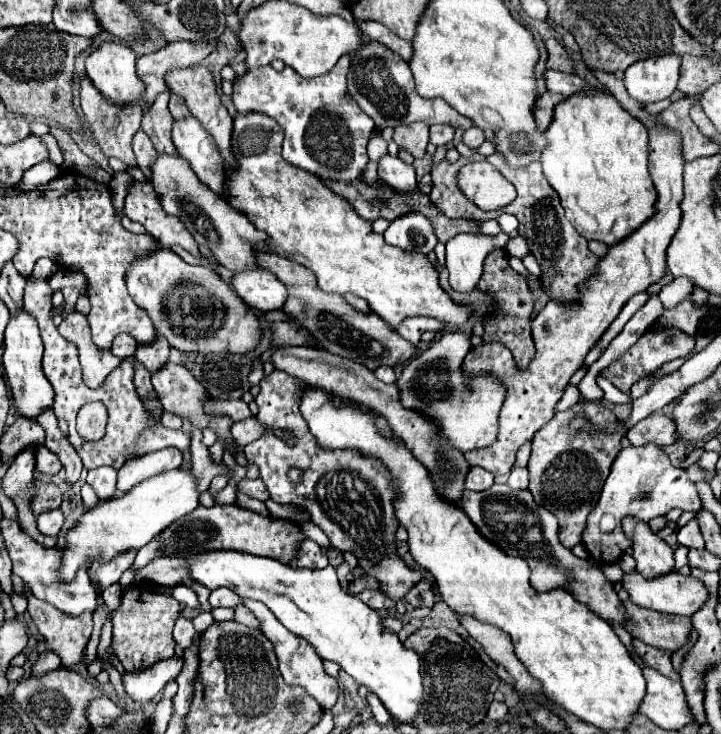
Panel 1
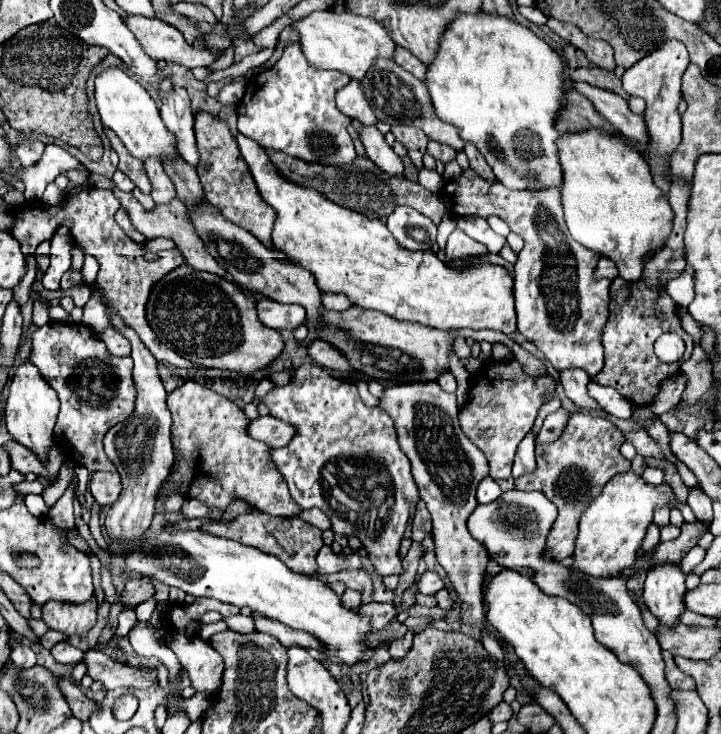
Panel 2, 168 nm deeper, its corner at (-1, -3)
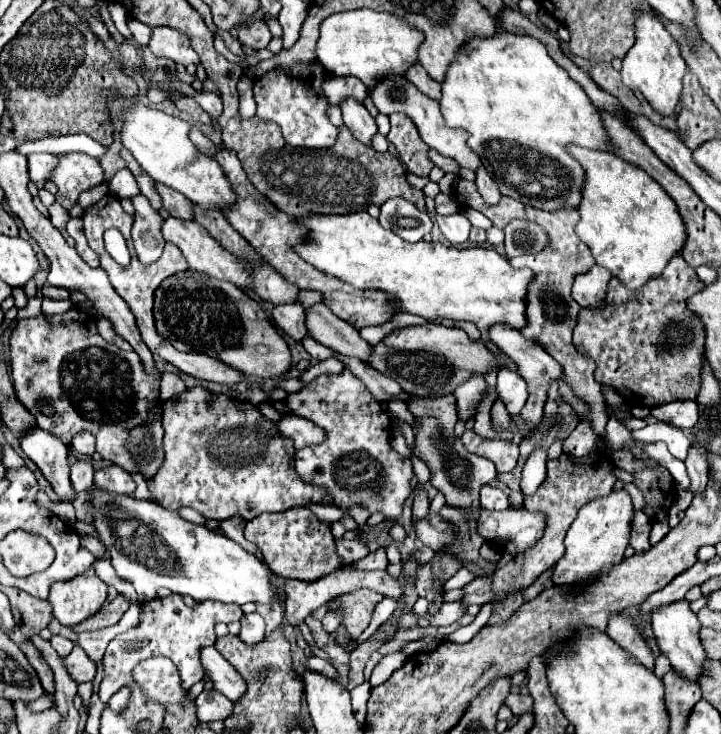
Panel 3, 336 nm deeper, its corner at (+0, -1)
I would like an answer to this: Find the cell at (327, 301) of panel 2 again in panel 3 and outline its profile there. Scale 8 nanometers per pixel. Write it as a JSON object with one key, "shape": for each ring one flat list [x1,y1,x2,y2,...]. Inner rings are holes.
{"shape":[[300,291,298,297,296,297,296,303,300,303,306,309,310,309,312,305,320,303,320,299,322,299,322,295,318,291]]}

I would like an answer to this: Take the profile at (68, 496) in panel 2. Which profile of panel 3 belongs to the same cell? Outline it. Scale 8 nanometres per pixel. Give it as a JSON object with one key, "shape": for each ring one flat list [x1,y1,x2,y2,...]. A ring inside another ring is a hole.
{"shape":[[78,459,74,465,72,465,72,485,74,485,74,491,80,493,80,491,86,491,90,485,92,485,92,477,94,477,94,465,90,461,84,461,84,459]]}

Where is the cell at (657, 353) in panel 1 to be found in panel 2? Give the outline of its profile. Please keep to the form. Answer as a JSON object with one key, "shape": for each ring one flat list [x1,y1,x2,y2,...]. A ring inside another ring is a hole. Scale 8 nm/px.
{"shape":[[643,281,631,283,631,295,623,305,609,303,611,315,609,323,603,331,603,347,605,347,605,365,601,373,595,377,599,385,609,385,617,389,625,399,629,399,635,405,649,405,653,403,653,397,657,395,657,387,661,379,675,375,679,371,679,363,663,363,655,351,653,343,661,333,675,331,685,341,687,349,683,359,691,357,693,351,693,339,689,333,683,331,679,317,677,317,677,305,667,295,665,287,647,287]]}

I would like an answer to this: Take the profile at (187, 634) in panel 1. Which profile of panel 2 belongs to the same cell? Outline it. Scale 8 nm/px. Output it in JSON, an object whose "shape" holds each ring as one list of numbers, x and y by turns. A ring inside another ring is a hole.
{"shape":[[167,631,165,643,177,655,197,693,213,693,221,687,223,659,207,641,197,635]]}

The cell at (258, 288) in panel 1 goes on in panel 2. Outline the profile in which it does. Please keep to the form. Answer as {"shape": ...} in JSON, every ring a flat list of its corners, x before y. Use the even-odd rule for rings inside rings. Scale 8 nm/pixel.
{"shape":[[261,297,257,301,257,313,261,323,273,327,273,329,289,329,293,331,295,327,305,323,305,309,301,305,285,305,285,303,275,303,269,297]]}

